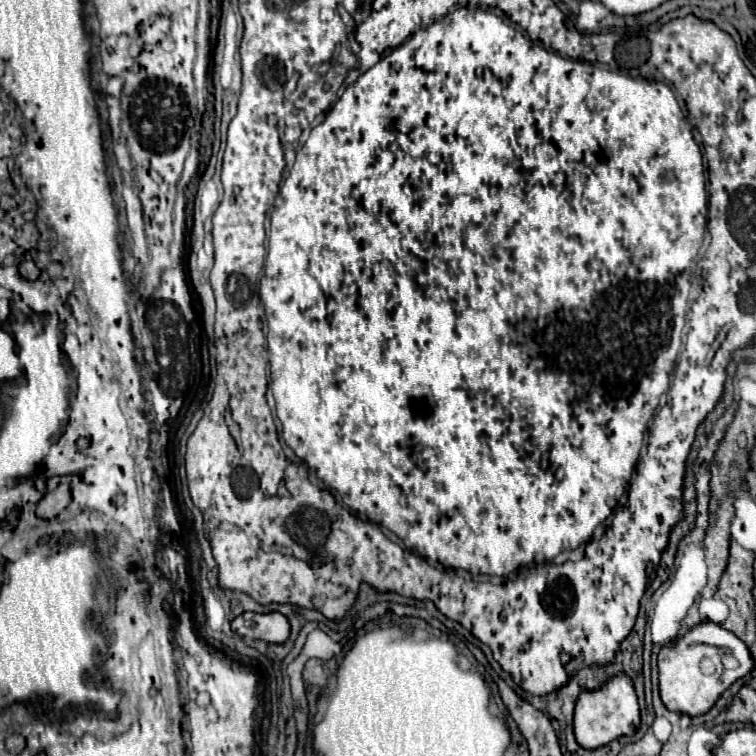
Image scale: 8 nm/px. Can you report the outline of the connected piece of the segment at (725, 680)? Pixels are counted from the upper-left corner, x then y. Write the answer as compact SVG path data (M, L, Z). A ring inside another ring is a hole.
M703 620L693 626L687 634L663 646L659 652L659 690L663 704L681 714L699 716L707 712L717 698L737 678L753 670L753 658L747 646L721 624Z

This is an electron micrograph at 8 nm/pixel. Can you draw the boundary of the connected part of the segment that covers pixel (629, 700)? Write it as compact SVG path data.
M627 674L609 678L599 690L583 690L575 702L575 738L583 748L599 748L619 736L629 736L639 724L639 706L633 682Z

